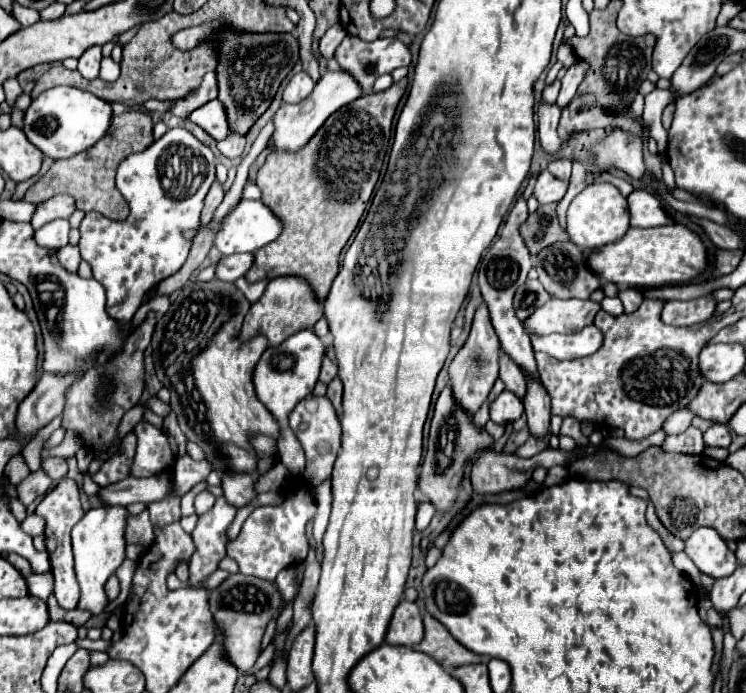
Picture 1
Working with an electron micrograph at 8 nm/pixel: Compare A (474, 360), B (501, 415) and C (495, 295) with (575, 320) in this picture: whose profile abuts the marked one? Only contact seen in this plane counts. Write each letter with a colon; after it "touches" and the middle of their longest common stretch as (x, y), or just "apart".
A: apart
B: apart
C: touches (524, 328)

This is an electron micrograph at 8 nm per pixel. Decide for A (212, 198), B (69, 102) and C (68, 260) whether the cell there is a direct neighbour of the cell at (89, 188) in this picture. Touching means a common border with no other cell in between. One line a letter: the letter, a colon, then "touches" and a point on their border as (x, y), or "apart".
A: apart
B: touches (88, 146)
C: apart

